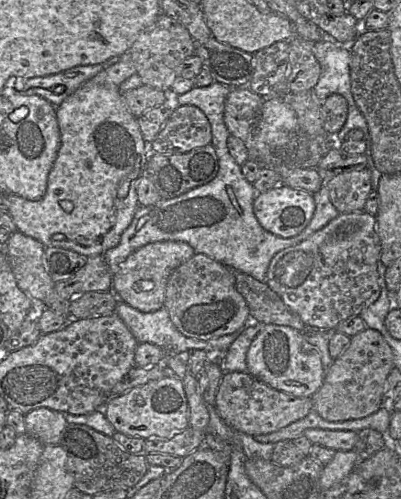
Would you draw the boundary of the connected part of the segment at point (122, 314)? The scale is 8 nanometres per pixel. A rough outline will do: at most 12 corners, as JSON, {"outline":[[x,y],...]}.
{"outline":[[122,301],[114,312],[139,344],[166,356],[187,350],[165,306],[141,312]]}

